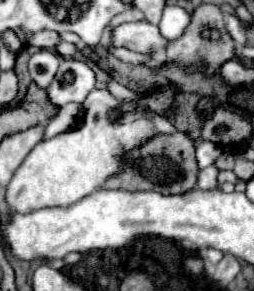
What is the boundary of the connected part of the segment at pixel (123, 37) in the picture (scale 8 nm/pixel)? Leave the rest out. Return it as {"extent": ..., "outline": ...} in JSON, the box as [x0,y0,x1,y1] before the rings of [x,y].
{"extent":[111,20,167,52],"outline":[[[141,20],[141,22],[125,22],[111,30],[111,46],[113,48],[129,48],[135,52],[151,52],[167,46],[167,40],[161,38],[159,28]]]}

